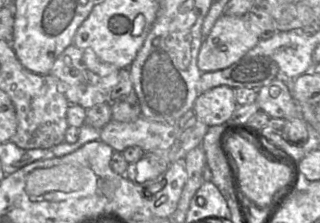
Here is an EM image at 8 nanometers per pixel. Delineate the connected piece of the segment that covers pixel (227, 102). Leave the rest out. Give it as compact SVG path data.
M221 85L199 94L192 111L197 119L211 127L228 123L236 107L234 89Z

